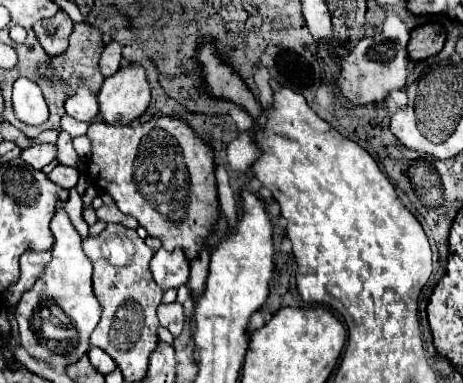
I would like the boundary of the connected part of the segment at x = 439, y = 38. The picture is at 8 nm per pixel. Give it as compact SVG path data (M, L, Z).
M425 23L411 31L407 55L413 63L419 63L431 55L437 55L445 43L445 29L439 23Z

